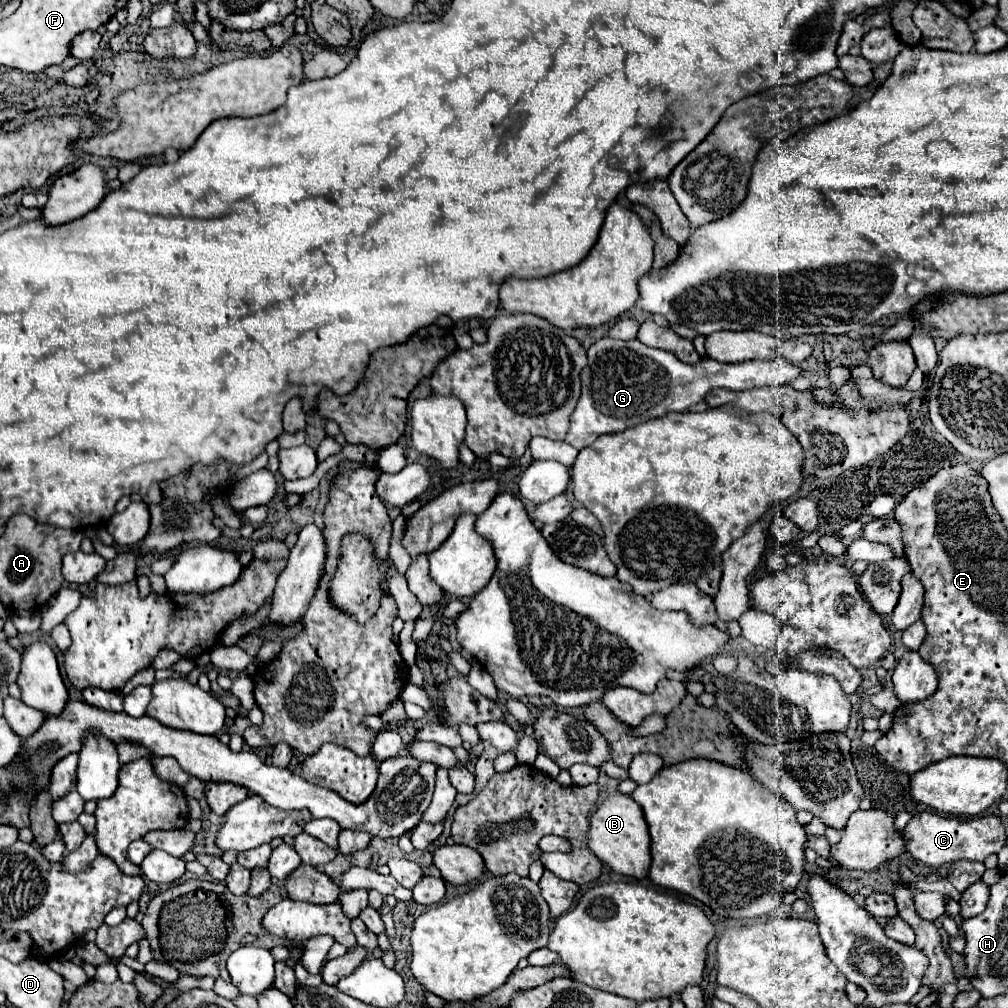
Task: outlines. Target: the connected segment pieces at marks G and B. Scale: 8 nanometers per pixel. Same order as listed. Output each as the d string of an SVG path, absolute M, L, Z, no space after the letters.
M609 336L591 344L587 356L589 362L581 372L581 398L571 414L569 430L563 440L577 450L593 444L601 434L623 432L669 412L685 412L715 388L749 390L759 386L781 386L801 372L783 358L739 364L721 364L713 358L703 358L699 364L689 366L675 358L673 352L647 348L639 340L623 342Z
M613 794L599 804L599 808L589 818L587 830L587 846L589 850L613 872L633 878L645 878L649 872L651 856L649 856L649 832L647 822L643 818L641 806L627 794Z

